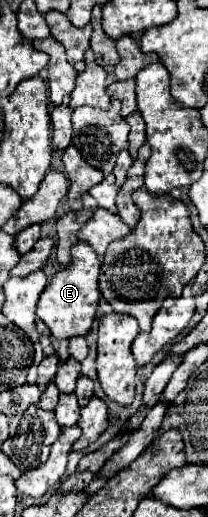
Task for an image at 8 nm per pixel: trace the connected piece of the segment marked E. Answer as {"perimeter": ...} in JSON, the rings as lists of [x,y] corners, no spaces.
{"perimeter":[[[78,241],[72,247],[72,261],[68,267],[60,269],[52,281],[46,285],[46,289],[40,295],[38,301],[38,317],[46,323],[46,327],[52,331],[52,337],[56,339],[72,339],[72,337],[86,337],[90,333],[94,313],[100,301],[100,289],[98,289],[98,275],[100,275],[100,259],[94,253],[94,249]]]}

